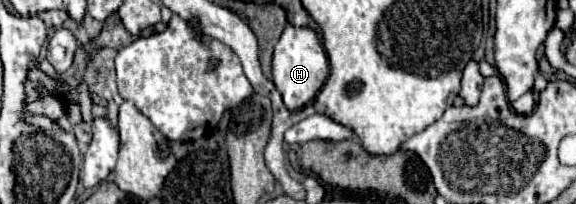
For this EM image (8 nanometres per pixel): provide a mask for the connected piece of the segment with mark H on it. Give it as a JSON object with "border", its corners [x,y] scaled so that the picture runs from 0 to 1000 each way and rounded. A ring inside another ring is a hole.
{"border":[[[500,118],[476,235],[476,294],[472,294],[476,412],[479,412],[483,451],[490,461],[497,529],[517,539],[517,529],[528,529],[531,510],[538,510],[549,480],[559,412],[566,402],[569,353],[573,353],[569,284],[566,284],[566,255],[563,255],[549,157],[538,137],[514,137],[514,127]]]}

